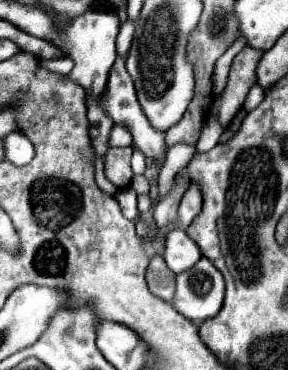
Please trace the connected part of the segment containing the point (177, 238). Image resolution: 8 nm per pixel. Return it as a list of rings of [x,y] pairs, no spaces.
[[[172,230],[166,236],[164,260],[174,274],[190,270],[190,266],[194,266],[200,258],[202,258],[200,248],[188,238],[184,230]]]

